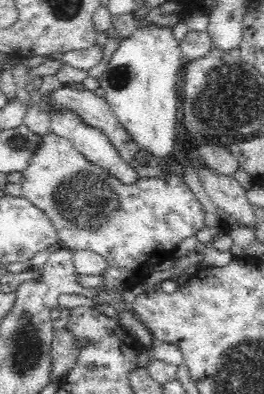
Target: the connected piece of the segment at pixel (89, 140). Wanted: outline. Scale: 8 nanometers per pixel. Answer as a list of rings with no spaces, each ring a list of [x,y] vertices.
[[[64,108],[50,112],[49,116],[52,133],[72,141],[76,150],[90,163],[104,168],[124,184],[132,185],[139,178],[136,170],[121,158],[108,136],[102,130],[84,124],[76,112]]]

